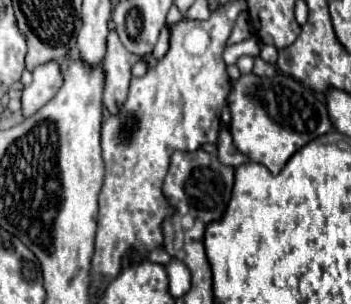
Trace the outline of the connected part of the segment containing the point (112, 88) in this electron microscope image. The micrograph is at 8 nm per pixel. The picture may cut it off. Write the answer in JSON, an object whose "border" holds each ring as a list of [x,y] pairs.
{"border":[[[109,31],[107,53],[103,59],[103,73],[105,73],[103,103],[107,111],[117,111],[117,107],[121,107],[121,99],[125,99],[125,91],[129,89],[131,81],[131,67],[137,61],[139,61],[137,55],[129,55],[129,51],[125,51],[117,33]]]}

